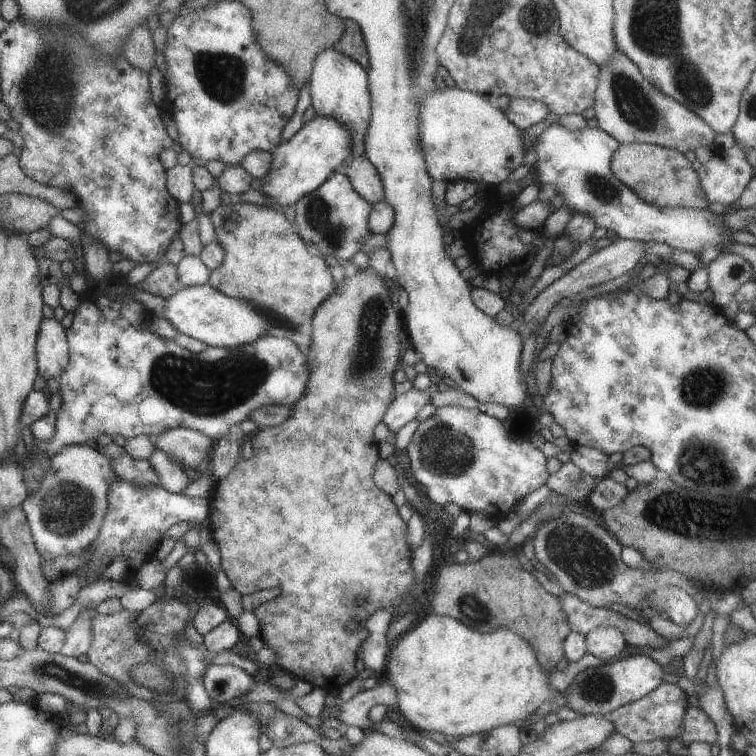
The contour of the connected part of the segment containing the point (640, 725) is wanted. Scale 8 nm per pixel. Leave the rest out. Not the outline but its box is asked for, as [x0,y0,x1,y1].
[604,683,687,744]

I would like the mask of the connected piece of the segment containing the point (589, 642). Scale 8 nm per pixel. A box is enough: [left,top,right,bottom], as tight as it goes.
[584,627,627,662]

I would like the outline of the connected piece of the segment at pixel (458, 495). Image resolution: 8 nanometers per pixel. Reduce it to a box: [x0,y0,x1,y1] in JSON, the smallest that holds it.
[405,405,548,522]

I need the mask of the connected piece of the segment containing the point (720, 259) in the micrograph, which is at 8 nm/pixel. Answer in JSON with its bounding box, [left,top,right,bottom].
[705,253,751,308]

